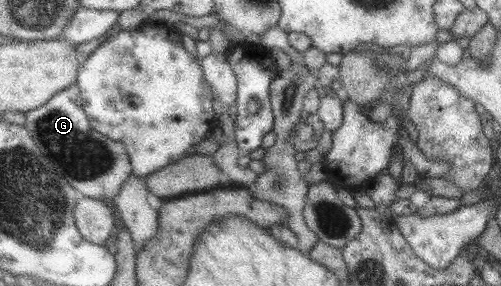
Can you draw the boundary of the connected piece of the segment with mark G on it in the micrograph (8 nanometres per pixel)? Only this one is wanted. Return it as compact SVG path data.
M77 83L55 93L41 108L32 110L25 115L25 125L33 132L38 145L42 148L43 154L49 159L51 165L55 166L58 174L68 184L74 186L75 191L81 192L84 197L114 200L115 196L121 192L123 184L131 178L132 168L126 146L120 142L112 141L90 125L89 115L82 105L82 93Z

